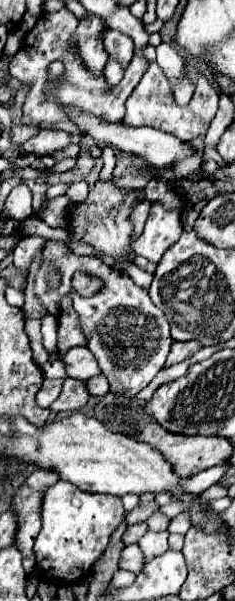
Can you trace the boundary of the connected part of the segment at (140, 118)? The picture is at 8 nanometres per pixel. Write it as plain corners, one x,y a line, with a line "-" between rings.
149,63
147,73
143,75
143,79
139,81
139,85
135,87
135,91
131,93
131,97
127,99
127,115
125,115
123,123
131,125
131,127
161,129
165,133
171,133
171,135
179,137
181,141
191,141
191,139
203,137
207,133
207,127
209,127
211,119
215,117
219,95
211,87
211,83
207,81
207,77
201,75
201,73
197,73
191,65
187,65
187,73
189,73
189,77
193,81
197,81
197,89
195,89
195,95
193,95
189,107
179,107
175,103
175,99
173,99
171,85
169,85
167,77
163,75
163,71
159,69
159,65
157,63

